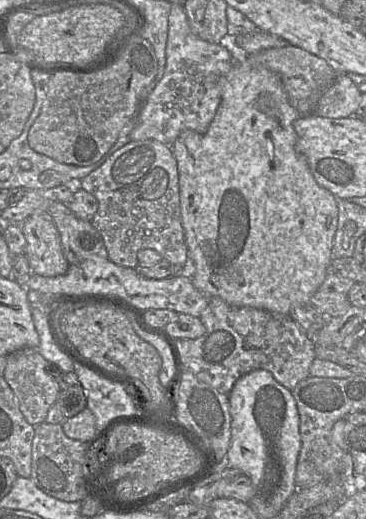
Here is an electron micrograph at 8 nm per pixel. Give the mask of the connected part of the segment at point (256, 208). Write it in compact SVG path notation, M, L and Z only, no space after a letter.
M246 59L235 62L224 79L223 94L208 130L200 134L185 130L170 145L177 161L181 219L188 248L188 275L206 297L220 297L230 305L254 307L279 314L289 314L297 305L311 303L311 297L330 271L332 249L338 225L338 198L315 180L306 159L297 151L293 122L298 113L289 103L280 78L265 67L251 67Z

